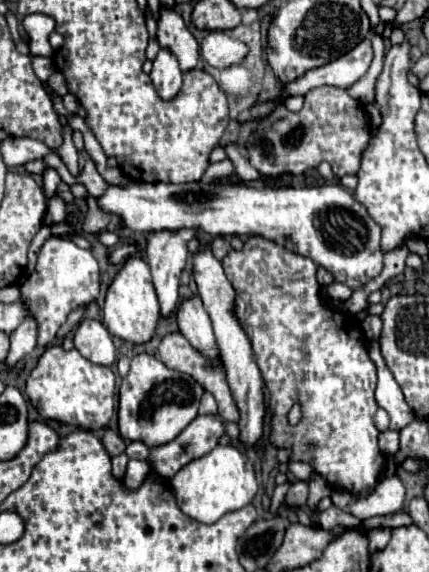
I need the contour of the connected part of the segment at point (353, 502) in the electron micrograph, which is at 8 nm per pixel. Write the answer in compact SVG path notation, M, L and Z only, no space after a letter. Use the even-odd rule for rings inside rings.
M396 474L390 478L384 478L378 484L376 492L372 492L372 496L368 496L364 500L352 498L352 494L344 490L334 490L331 494L333 505L356 516L358 520L394 514L402 508L404 498L406 498L406 488Z

